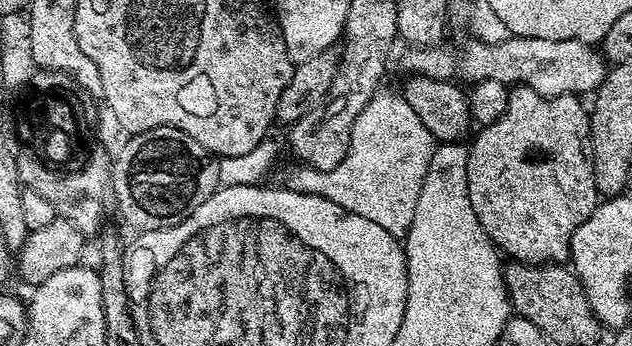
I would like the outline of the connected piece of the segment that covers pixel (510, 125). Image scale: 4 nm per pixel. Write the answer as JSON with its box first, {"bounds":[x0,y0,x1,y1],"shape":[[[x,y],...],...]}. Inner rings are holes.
{"bounds":[467,87,599,264],"shape":[[[514,87],[507,98],[507,110],[499,114],[495,122],[484,125],[481,132],[474,138],[473,144],[468,145],[469,157],[467,158],[467,194],[471,198],[471,210],[475,210],[475,218],[483,226],[491,243],[508,259],[522,264],[559,264],[570,259],[569,243],[576,228],[587,221],[588,216],[597,208],[599,193],[595,186],[593,173],[593,155],[591,154],[591,138],[589,137],[589,112],[581,105],[582,101],[575,96],[544,96],[530,88]]]}

